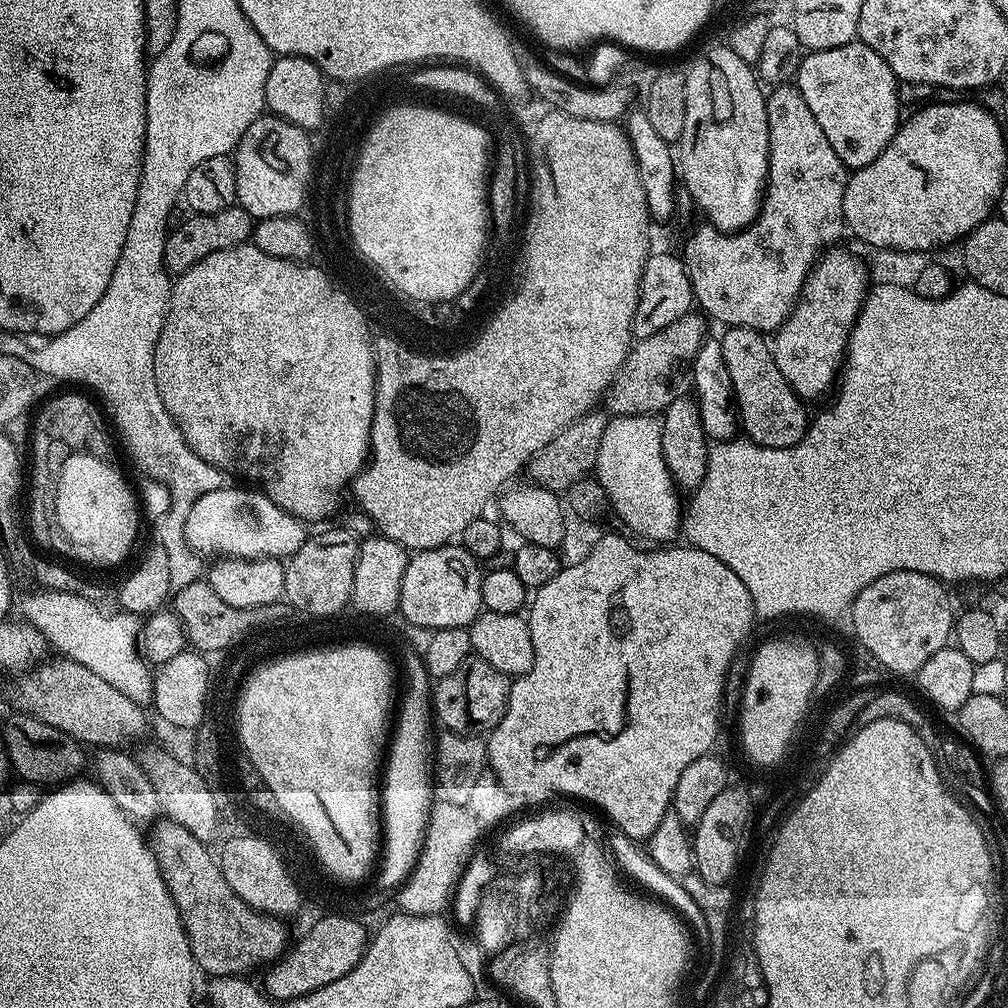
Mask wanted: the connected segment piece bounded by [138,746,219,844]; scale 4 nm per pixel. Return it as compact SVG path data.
M150 746L142 754L139 753L138 759L158 797L161 813L175 824L190 830L199 841L213 843L218 832L219 803L205 780L185 767L177 755L172 756L162 748Z

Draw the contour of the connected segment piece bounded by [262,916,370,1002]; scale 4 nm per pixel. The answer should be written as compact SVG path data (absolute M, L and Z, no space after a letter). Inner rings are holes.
M324 916L316 920L308 928L308 933L297 942L293 943L267 969L262 988L273 1001L283 1002L304 996L308 992L318 990L330 982L338 982L364 957L364 950L368 946L370 932L367 932L356 920L348 916Z

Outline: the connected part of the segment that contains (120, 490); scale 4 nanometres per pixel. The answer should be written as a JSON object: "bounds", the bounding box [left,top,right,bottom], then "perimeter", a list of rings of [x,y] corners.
{"bounds":[54,451,142,566],"perimeter":[[[73,451],[59,465],[54,487],[60,499],[60,524],[67,529],[67,535],[84,544],[106,566],[113,566],[131,554],[140,532],[142,509],[133,485],[131,488],[127,478],[108,462],[105,457],[90,452]]]}

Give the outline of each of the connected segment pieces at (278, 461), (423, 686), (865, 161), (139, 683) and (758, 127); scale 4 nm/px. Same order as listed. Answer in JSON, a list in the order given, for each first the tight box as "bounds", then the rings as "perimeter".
[{"bounds":[154,242,376,522],"perimeter":[[[249,242],[247,244],[239,244],[233,248],[226,250],[218,250],[214,254],[210,254],[206,258],[202,258],[202,262],[198,262],[194,266],[190,266],[190,270],[179,273],[175,277],[172,286],[172,302],[168,305],[168,317],[162,326],[162,334],[158,338],[158,346],[154,352],[154,378],[158,382],[158,394],[162,394],[162,402],[166,404],[166,410],[170,410],[170,414],[174,418],[174,422],[182,430],[182,434],[186,438],[186,442],[190,446],[190,450],[194,450],[194,454],[198,454],[198,458],[202,458],[206,462],[210,462],[215,468],[221,468],[224,473],[236,476],[244,476],[249,472],[254,479],[257,480],[259,487],[269,498],[273,500],[284,511],[288,511],[290,515],[296,516],[305,522],[313,522],[312,520],[324,520],[336,507],[340,504],[340,495],[345,495],[346,489],[355,480],[361,468],[364,467],[370,456],[370,445],[372,442],[372,419],[374,418],[374,406],[376,405],[376,363],[374,362],[374,354],[372,346],[374,343],[373,333],[368,333],[369,321],[366,319],[364,312],[355,304],[355,302],[336,285],[320,267],[313,266],[308,262],[297,262],[295,260],[283,260],[282,258],[274,258],[270,254],[266,254],[262,250],[258,250],[256,245]]]},{"bounds":[379,652,434,890],"perimeter":[[[414,652],[412,664],[404,664],[404,672],[408,675],[409,691],[404,696],[398,722],[394,724],[390,751],[386,756],[386,771],[382,776],[382,836],[386,847],[382,852],[384,869],[379,875],[388,890],[403,885],[411,873],[412,865],[420,855],[424,830],[428,827],[430,809],[434,804],[434,788],[430,783],[430,740],[428,744],[428,730],[432,723],[432,680],[425,670],[423,657]]]},{"bounds":[794,42,902,170],"perimeter":[[[859,42],[834,46],[821,52],[809,51],[801,59],[800,67],[796,69],[794,87],[800,91],[802,98],[806,98],[810,114],[818,118],[822,134],[826,134],[830,146],[834,146],[834,154],[842,158],[844,167],[849,170],[865,168],[870,162],[874,162],[874,158],[878,158],[878,154],[886,150],[890,138],[894,138],[902,120],[900,100],[896,97],[896,87],[898,87],[896,76],[890,70],[890,66],[886,66],[886,62],[882,62],[882,58],[878,58],[878,54],[870,50],[870,46]]]},{"bounds":[18,590,153,706],"perimeter":[[[35,590],[29,596],[19,597],[18,608],[20,604],[19,615],[27,623],[32,624],[40,633],[44,635],[45,641],[57,648],[61,657],[78,662],[86,666],[86,670],[94,670],[98,678],[114,686],[114,690],[122,690],[126,698],[130,698],[135,704],[141,706],[147,705],[152,699],[152,681],[153,673],[149,665],[140,654],[138,647],[140,642],[140,629],[142,627],[141,617],[132,612],[121,611],[120,616],[115,616],[112,612],[99,612],[94,606],[93,601],[87,600],[74,593],[60,593],[45,590]]]},{"bounds":[678,45,770,232],"perimeter":[[[724,45],[714,48],[696,59],[692,66],[685,71],[686,82],[686,113],[685,129],[678,142],[678,168],[682,183],[690,190],[697,209],[706,214],[705,219],[721,232],[742,232],[756,222],[760,215],[760,206],[764,198],[764,189],[768,182],[768,151],[770,150],[770,134],[768,133],[768,119],[766,118],[766,92],[754,71],[753,65],[746,63],[738,54]]]}]

